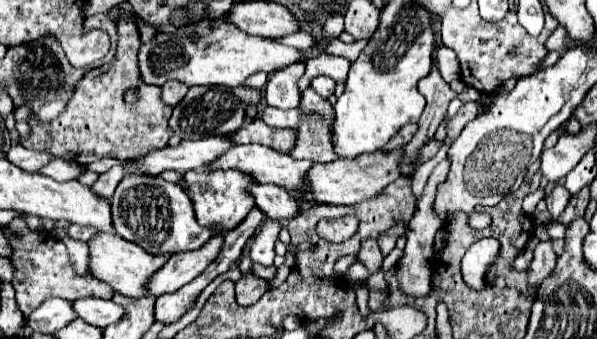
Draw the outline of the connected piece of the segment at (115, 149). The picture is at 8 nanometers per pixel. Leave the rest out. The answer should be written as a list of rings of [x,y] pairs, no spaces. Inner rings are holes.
[[[121,18],[117,22],[117,32],[119,42],[115,58],[109,64],[103,64],[101,72],[99,68],[93,68],[77,82],[71,100],[55,120],[41,124],[31,116],[27,118],[31,134],[27,138],[19,138],[23,148],[49,152],[51,156],[85,166],[101,158],[127,160],[135,154],[147,154],[147,150],[167,146],[173,134],[169,128],[171,110],[159,102],[159,86],[143,86],[143,82],[139,82],[139,66],[135,58],[141,40],[137,22],[131,18]],[[129,88],[137,90],[137,102],[133,104],[125,102],[125,92]]]

